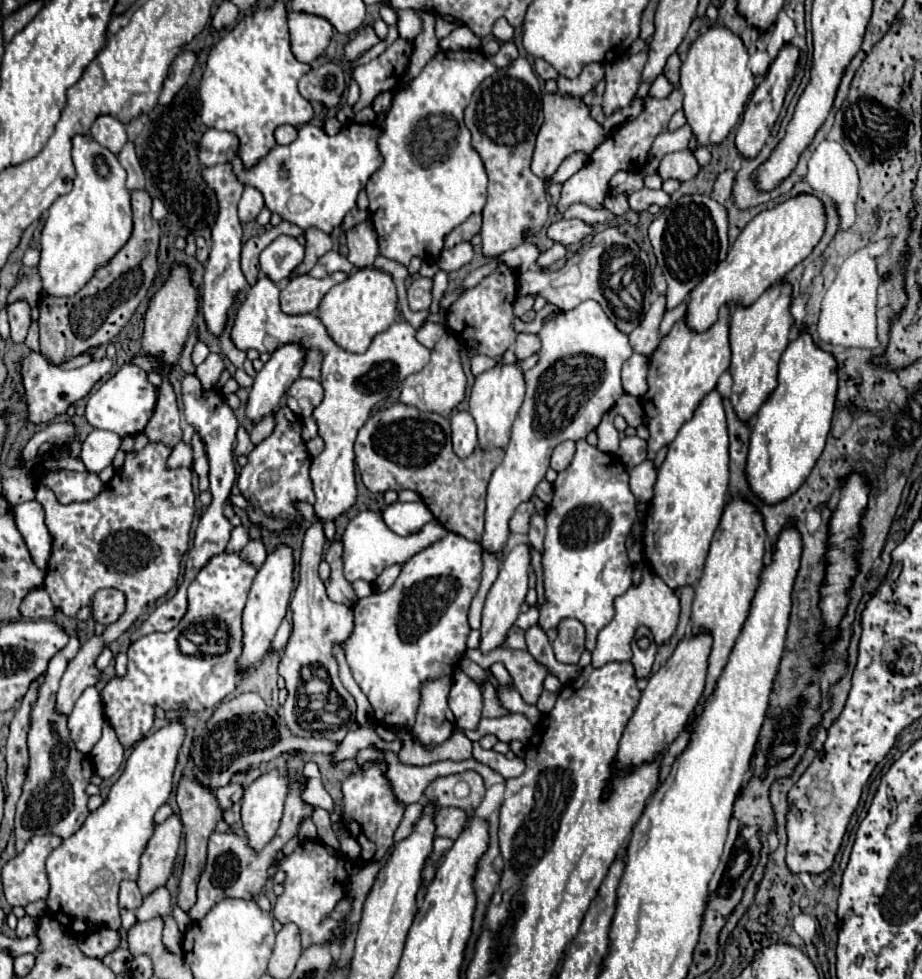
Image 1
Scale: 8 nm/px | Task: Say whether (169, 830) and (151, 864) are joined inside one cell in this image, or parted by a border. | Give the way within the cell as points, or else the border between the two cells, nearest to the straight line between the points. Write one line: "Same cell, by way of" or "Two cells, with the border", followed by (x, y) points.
Same cell, by way of (161, 847)

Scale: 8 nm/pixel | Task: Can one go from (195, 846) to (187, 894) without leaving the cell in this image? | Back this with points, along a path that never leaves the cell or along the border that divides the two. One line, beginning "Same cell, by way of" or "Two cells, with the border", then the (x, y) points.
Same cell, by way of (192, 870)

